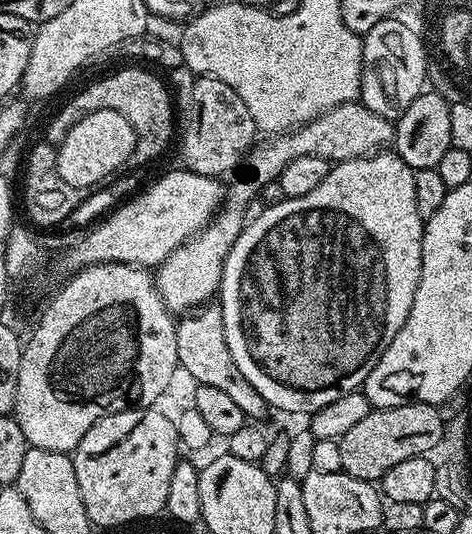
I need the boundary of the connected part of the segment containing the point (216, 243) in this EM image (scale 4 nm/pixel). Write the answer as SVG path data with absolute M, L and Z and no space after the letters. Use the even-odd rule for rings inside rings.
M239 181L232 189L228 188L223 204L211 218L211 222L200 231L198 237L192 237L190 241L177 247L177 251L169 254L154 270L155 286L158 287L161 299L172 314L182 315L198 306L206 305L218 294L219 284L223 278L223 264L228 251L243 229L245 218L248 216L247 200L254 193L254 187L247 181Z

